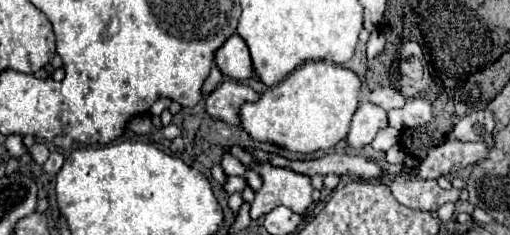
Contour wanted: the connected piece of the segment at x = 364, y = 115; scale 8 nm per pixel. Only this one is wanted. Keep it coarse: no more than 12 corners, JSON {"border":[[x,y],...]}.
{"border":[[304,62],[244,102],[254,140],[300,154],[362,148],[388,126],[360,78]]}

